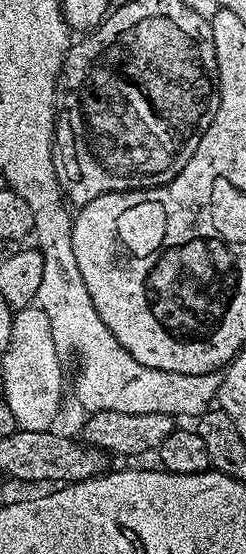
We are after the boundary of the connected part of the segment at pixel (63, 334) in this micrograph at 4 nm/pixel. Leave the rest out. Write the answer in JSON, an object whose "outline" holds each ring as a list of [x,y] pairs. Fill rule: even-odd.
{"outline":[[[66,203],[62,204],[61,207],[59,207],[59,212],[38,212],[37,210],[33,210],[33,218],[35,219],[35,231],[33,236],[34,239],[39,239],[37,248],[38,251],[43,254],[43,269],[41,270],[41,286],[39,287],[37,306],[41,310],[45,310],[45,314],[49,314],[49,326],[53,326],[53,342],[56,348],[60,350],[72,348],[72,350],[75,351],[76,358],[79,359],[79,373],[75,376],[75,396],[79,399],[80,406],[84,408],[84,413],[90,414],[93,412],[100,412],[101,410],[117,410],[121,414],[153,414],[154,412],[160,412],[161,414],[169,414],[176,418],[182,418],[182,416],[198,418],[210,409],[212,405],[216,403],[219,387],[223,381],[223,372],[206,372],[200,376],[190,376],[189,374],[177,374],[176,372],[166,372],[165,370],[141,366],[141,362],[137,362],[137,358],[133,358],[133,354],[129,354],[129,350],[122,348],[117,342],[117,338],[113,338],[109,326],[105,326],[105,322],[101,322],[101,318],[97,314],[93,302],[89,298],[89,290],[85,290],[85,278],[81,278],[81,270],[77,270],[77,258],[73,254],[73,242],[71,241],[71,221],[73,216],[69,211],[68,205]]]}

